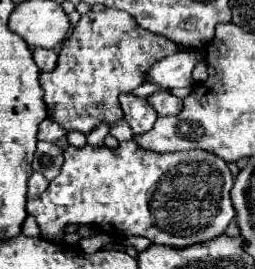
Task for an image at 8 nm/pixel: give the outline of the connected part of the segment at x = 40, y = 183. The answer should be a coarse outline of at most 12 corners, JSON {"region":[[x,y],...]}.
{"region":[[41,174],[29,178],[29,198],[41,196],[47,182]]}

